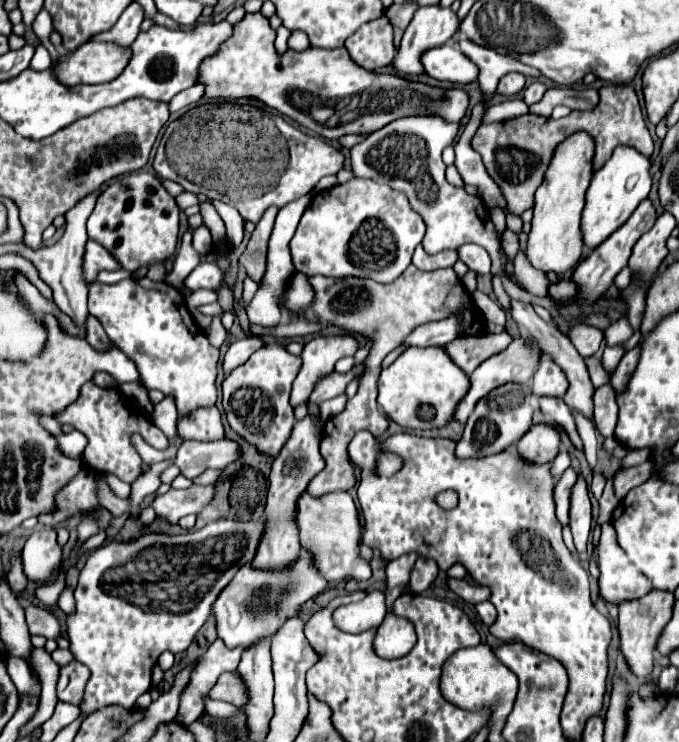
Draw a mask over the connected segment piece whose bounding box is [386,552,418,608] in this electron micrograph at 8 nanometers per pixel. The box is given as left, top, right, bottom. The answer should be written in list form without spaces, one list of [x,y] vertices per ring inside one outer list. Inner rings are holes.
[[[416,552],[412,554],[404,554],[392,562],[388,562],[386,566],[386,574],[388,574],[388,588],[386,588],[386,606],[390,608],[392,602],[404,592],[406,584],[410,582],[410,570],[416,562]]]

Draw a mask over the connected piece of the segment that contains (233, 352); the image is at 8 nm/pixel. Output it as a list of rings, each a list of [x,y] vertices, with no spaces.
[[[250,338],[250,340],[238,340],[238,342],[234,342],[230,348],[228,348],[228,352],[226,352],[226,356],[224,356],[224,362],[222,362],[222,370],[224,370],[224,376],[226,374],[230,374],[236,366],[240,366],[240,364],[244,364],[258,348],[262,348],[264,346],[264,342],[260,340],[260,338]]]

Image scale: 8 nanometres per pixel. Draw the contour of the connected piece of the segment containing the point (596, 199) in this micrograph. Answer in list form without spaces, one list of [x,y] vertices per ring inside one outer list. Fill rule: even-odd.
[[[620,146],[612,152],[608,162],[594,172],[590,188],[586,192],[586,206],[582,210],[582,220],[580,220],[582,240],[588,250],[594,250],[614,230],[618,230],[636,210],[640,200],[644,200],[644,192],[650,192],[652,186],[652,178],[648,170],[650,170],[648,158],[640,156],[640,152],[636,152],[630,146]]]

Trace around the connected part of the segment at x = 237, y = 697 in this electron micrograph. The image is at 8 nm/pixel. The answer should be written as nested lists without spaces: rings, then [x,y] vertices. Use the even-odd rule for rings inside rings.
[[[238,672],[220,676],[216,686],[210,690],[210,696],[214,700],[224,700],[234,706],[242,706],[246,702],[246,692],[244,692],[244,684],[242,684]]]

